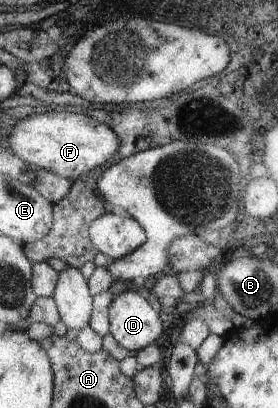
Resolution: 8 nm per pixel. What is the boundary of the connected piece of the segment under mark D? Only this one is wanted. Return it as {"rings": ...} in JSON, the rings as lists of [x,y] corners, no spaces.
{"rings":[[[127,290],[114,296],[108,307],[109,332],[120,347],[138,351],[148,343],[155,343],[162,333],[162,321],[148,301],[134,290]]]}

